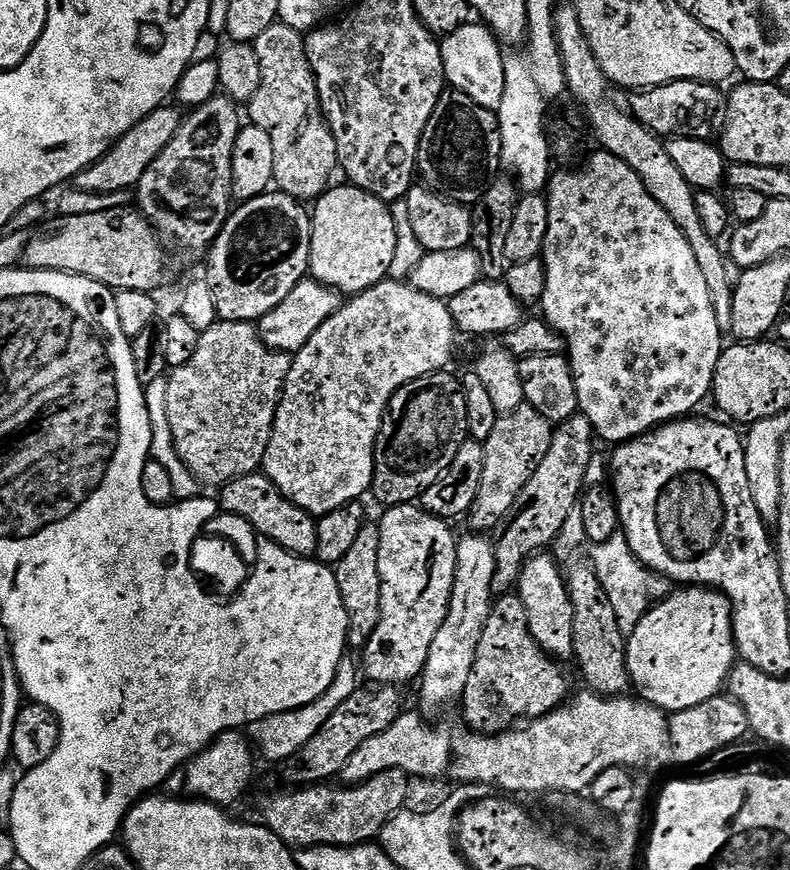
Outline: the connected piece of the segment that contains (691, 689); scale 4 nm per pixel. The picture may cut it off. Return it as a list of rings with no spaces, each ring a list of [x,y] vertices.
[[[684,586],[676,591],[653,606],[626,640],[628,677],[634,692],[636,688],[635,695],[668,714],[690,710],[690,706],[721,695],[738,660],[736,637],[732,634],[732,605],[724,593],[707,586]]]

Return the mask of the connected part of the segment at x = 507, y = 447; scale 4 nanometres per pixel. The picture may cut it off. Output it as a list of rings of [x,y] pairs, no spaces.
[[[527,402],[497,419],[494,434],[483,441],[486,470],[482,470],[482,486],[478,486],[478,498],[474,498],[470,513],[470,521],[477,533],[491,533],[491,528],[499,529],[507,521],[518,494],[522,494],[526,482],[530,482],[534,470],[538,470],[542,458],[546,458],[553,431],[553,421],[546,419]]]

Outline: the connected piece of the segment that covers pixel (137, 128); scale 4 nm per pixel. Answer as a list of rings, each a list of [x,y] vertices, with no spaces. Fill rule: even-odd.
[[[168,107],[155,108],[146,118],[142,118],[142,122],[138,122],[125,136],[115,141],[104,157],[95,160],[86,170],[76,175],[75,187],[86,192],[96,192],[99,195],[135,189],[137,181],[142,178],[147,167],[162,154],[162,150],[165,150],[178,134],[182,121],[182,113],[179,112],[181,109]]]

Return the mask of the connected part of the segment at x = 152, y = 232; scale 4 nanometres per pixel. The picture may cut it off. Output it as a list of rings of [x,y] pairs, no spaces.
[[[123,207],[110,210],[102,210],[101,213],[78,214],[77,216],[61,216],[57,215],[56,220],[52,220],[49,224],[44,224],[35,233],[31,233],[28,239],[28,245],[24,251],[23,267],[28,270],[38,272],[72,272],[75,276],[89,276],[95,280],[101,280],[106,285],[115,286],[121,292],[138,292],[145,294],[155,293],[155,288],[160,288],[164,284],[164,275],[168,272],[168,260],[164,257],[165,245],[162,243],[161,237],[155,228],[148,223],[143,215],[135,207]]]

